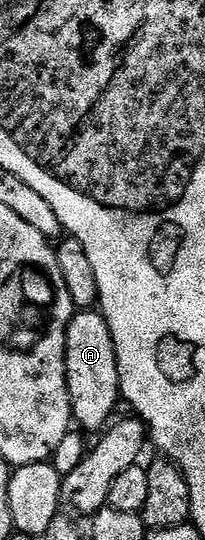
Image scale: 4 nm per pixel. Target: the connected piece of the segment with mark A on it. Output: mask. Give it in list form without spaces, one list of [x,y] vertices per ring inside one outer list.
[[[77,310],[66,333],[66,377],[72,402],[72,418],[88,431],[100,433],[109,426],[116,402],[121,402],[118,361],[110,325],[106,325],[99,310]]]

